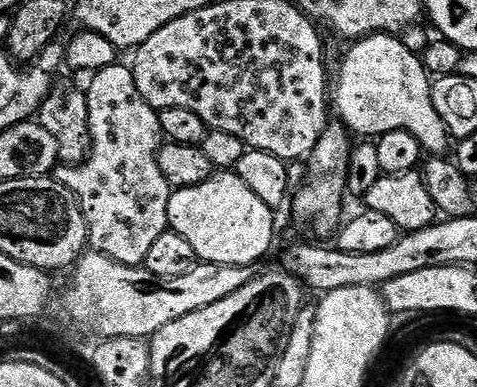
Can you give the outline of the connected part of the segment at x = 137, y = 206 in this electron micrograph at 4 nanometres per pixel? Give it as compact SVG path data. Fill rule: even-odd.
M115 64L97 71L85 87L88 100L88 124L90 125L90 155L76 166L59 164L54 167L54 181L64 184L78 198L86 221L88 246L93 253L103 254L120 264L141 266L148 251L159 236L164 236L170 221L168 204L172 188L160 172L158 148L163 145L164 135L160 128L158 111L148 105L134 83L134 72L129 65Z

